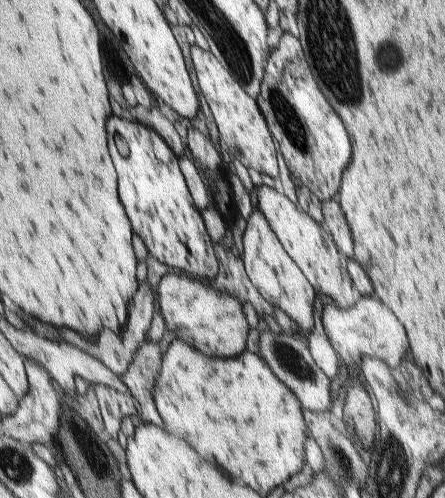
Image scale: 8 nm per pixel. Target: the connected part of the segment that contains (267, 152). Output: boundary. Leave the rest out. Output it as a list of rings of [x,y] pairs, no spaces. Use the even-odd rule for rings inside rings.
[[[193,45],[191,57],[193,57],[194,70],[199,80],[199,89],[203,90],[203,97],[212,111],[221,141],[229,147],[229,156],[241,161],[246,168],[256,169],[259,173],[266,174],[273,179],[277,176],[279,178],[274,137],[267,127],[256,99],[243,91],[243,87],[231,77],[231,73],[209,51]]]

